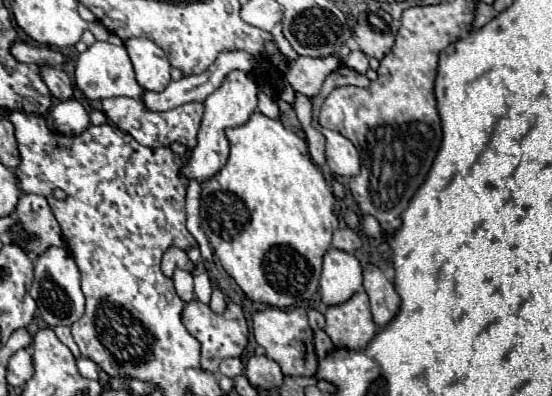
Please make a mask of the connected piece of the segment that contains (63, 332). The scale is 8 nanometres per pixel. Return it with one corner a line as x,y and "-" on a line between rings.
55,327
53,331
55,331
57,339
59,339
63,345
67,345
67,347
71,349
71,353
73,353
73,355
79,359
79,355
81,355
81,353
79,353
79,347
75,345
73,337
71,337
71,329
69,329
69,327

